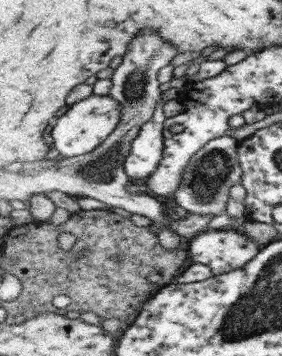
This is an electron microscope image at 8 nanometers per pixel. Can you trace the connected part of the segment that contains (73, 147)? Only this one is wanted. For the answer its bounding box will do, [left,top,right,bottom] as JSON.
[50,94,121,158]

